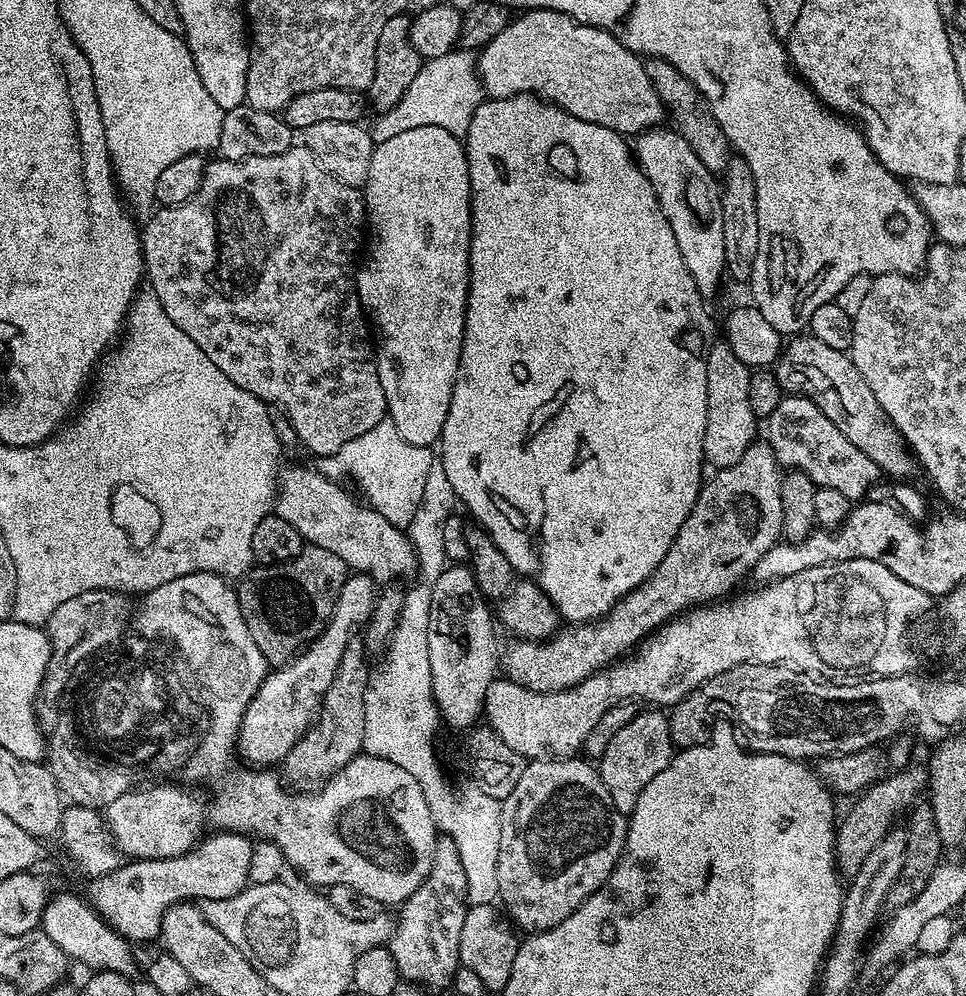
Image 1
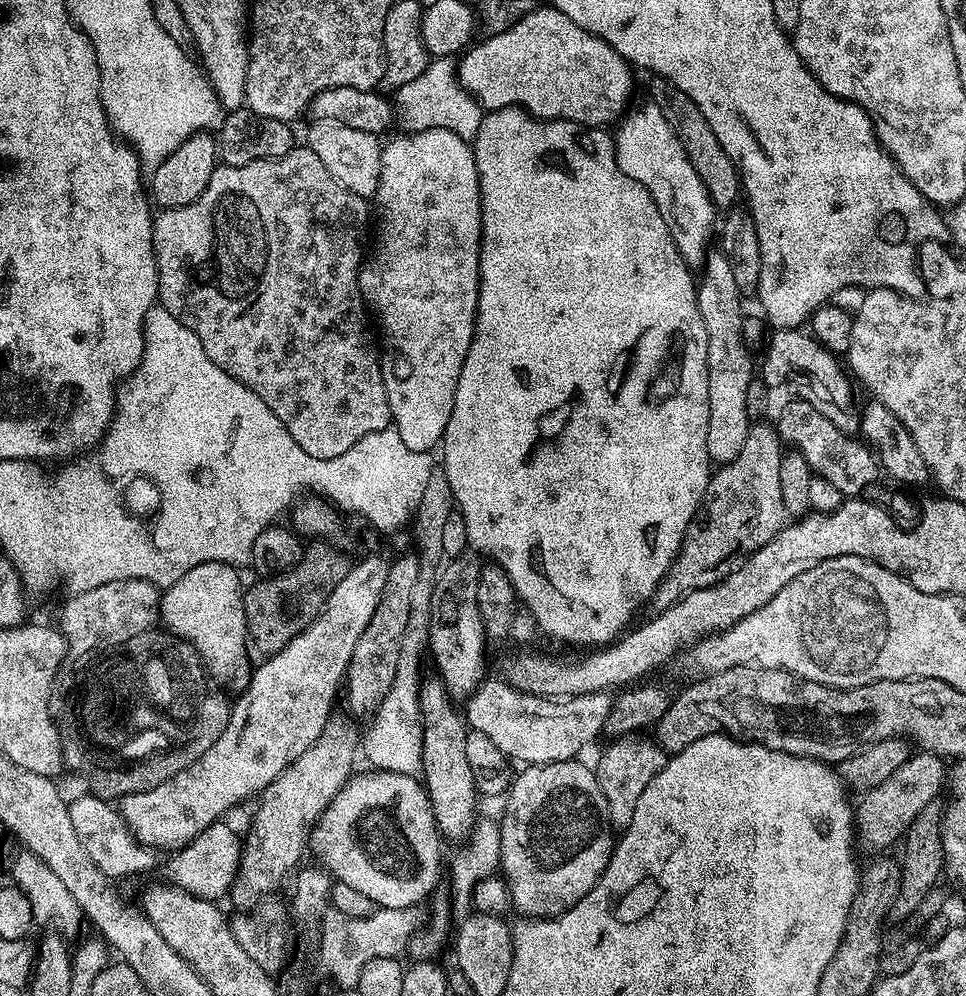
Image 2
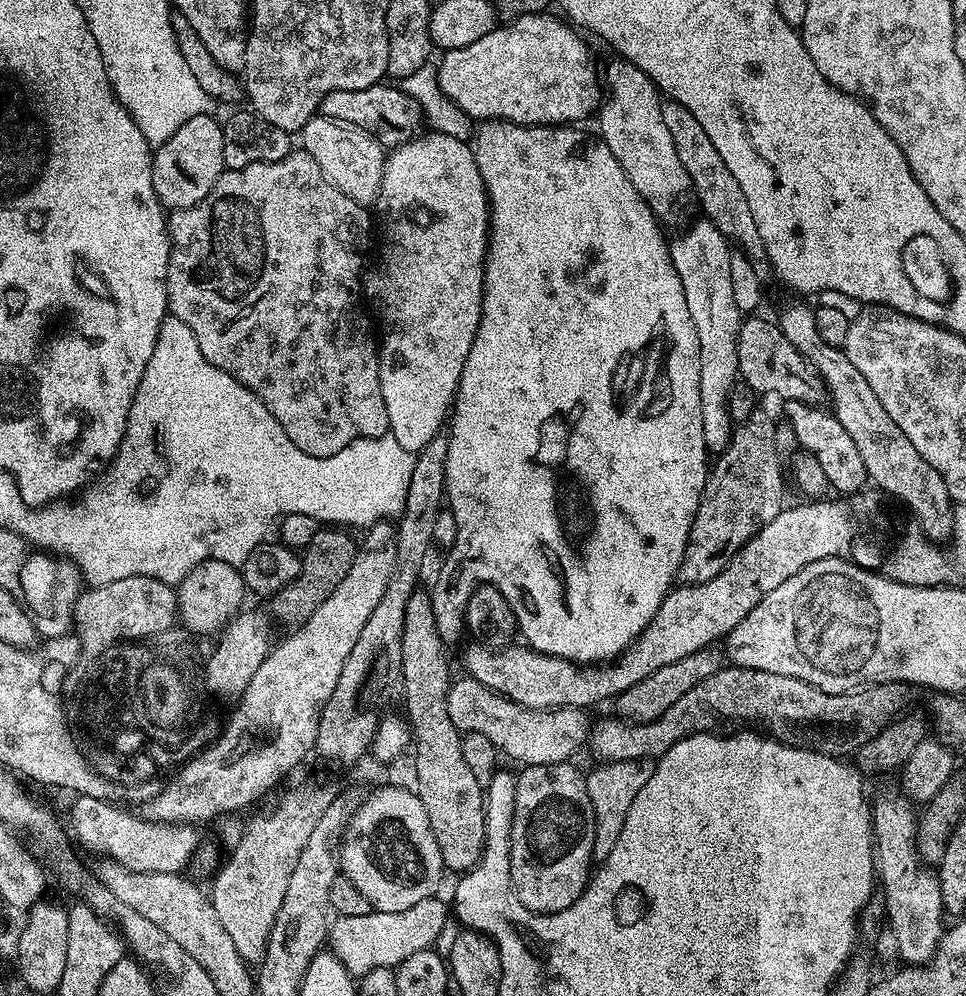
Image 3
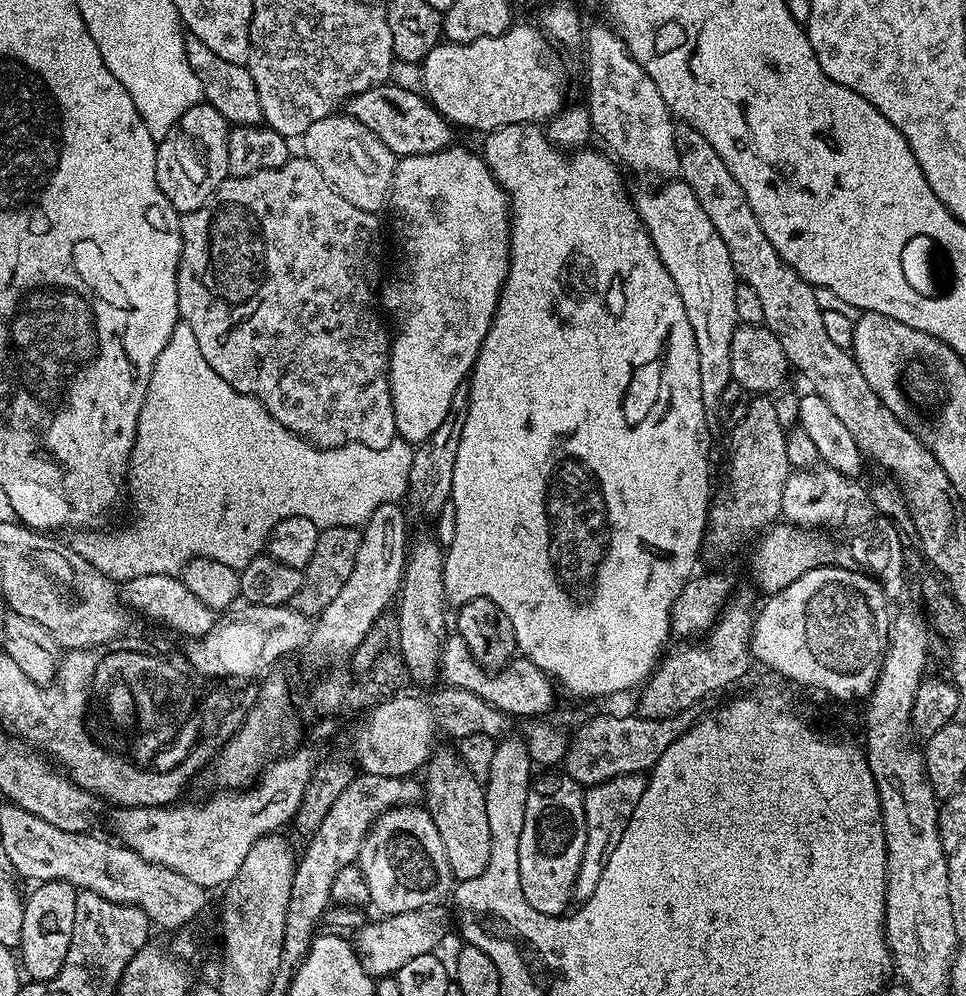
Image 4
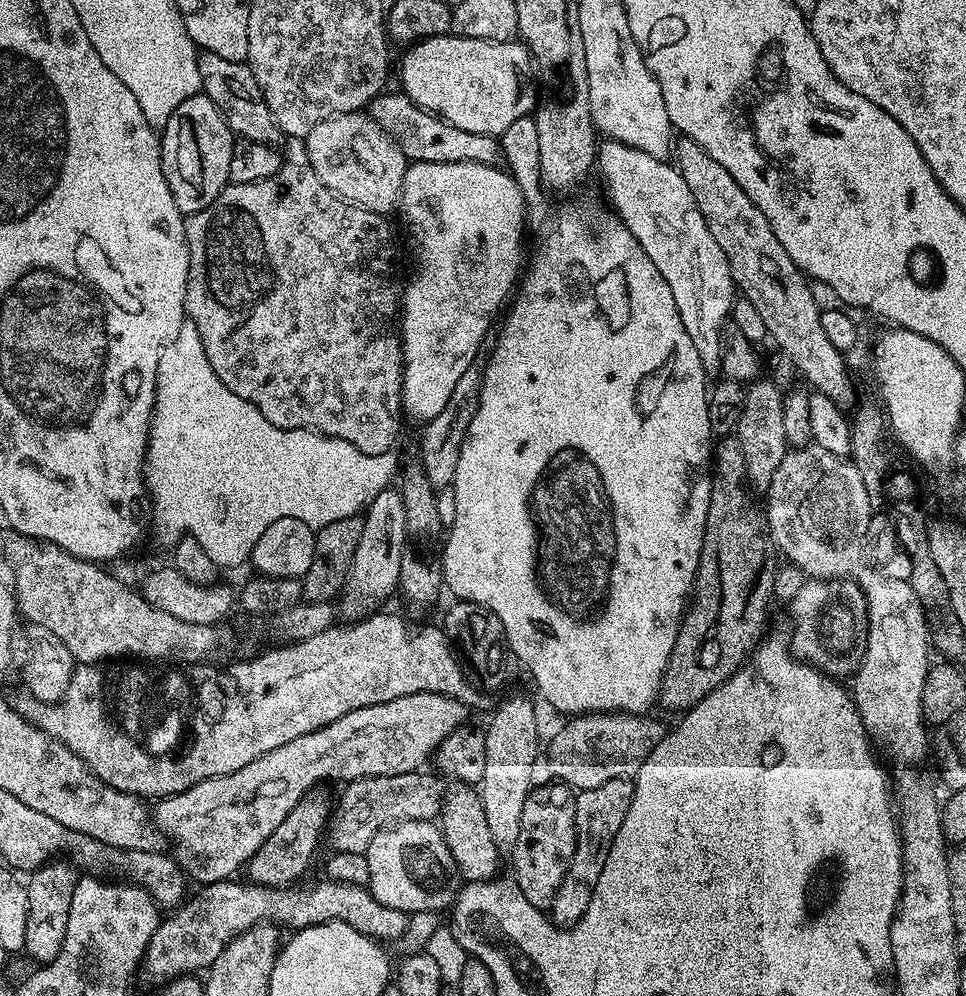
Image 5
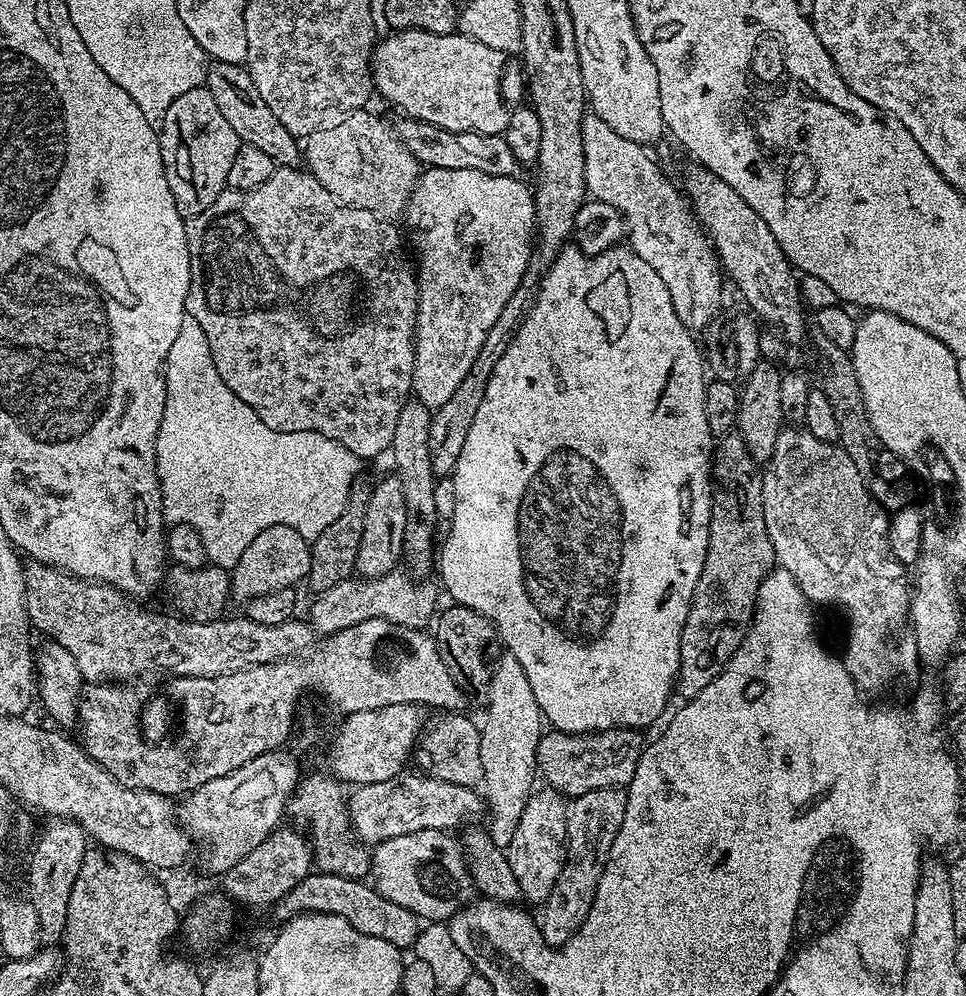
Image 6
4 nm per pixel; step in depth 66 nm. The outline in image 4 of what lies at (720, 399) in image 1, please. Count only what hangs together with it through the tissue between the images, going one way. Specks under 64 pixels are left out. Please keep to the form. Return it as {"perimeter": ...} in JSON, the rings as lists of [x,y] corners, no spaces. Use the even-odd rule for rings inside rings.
{"perimeter":[[[681,180],[659,186],[657,192],[644,192],[635,197],[636,213],[650,234],[654,250],[658,250],[662,266],[666,266],[670,278],[674,278],[674,286],[678,286],[682,306],[686,306],[686,318],[690,318],[694,342],[698,346],[698,378],[702,378],[704,407],[712,410],[727,384],[733,381],[730,338],[734,338],[738,323],[735,312],[738,277],[732,269],[726,244],[690,186]]]}

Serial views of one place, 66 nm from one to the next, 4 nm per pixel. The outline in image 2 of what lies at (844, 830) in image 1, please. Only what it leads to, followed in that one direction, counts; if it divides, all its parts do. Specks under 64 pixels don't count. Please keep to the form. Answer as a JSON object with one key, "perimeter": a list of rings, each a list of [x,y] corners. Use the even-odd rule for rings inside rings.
{"perimeter":[[[916,750],[909,755],[906,762],[902,762],[902,766],[898,766],[898,770],[894,770],[894,774],[890,774],[890,778],[886,778],[886,782],[882,782],[882,786],[874,786],[866,793],[859,797],[858,803],[854,808],[854,823],[856,825],[856,843],[859,851],[876,852],[872,854],[880,854],[883,848],[888,848],[892,843],[899,841],[907,832],[908,827],[920,816],[921,812],[929,807],[928,804],[940,792],[940,787],[946,784],[946,764],[941,757],[934,752],[925,752]]]}

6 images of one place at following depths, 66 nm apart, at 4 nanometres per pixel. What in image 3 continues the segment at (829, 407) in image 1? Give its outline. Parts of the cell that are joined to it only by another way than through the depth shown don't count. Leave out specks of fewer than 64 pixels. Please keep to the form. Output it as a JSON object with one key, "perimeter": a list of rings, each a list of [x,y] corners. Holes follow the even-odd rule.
{"perimeter":[[[748,318],[740,325],[738,336],[738,368],[740,380],[758,394],[781,396],[784,402],[802,400],[806,404],[823,405],[826,389],[823,380],[806,367],[801,352],[782,334],[779,323]]]}

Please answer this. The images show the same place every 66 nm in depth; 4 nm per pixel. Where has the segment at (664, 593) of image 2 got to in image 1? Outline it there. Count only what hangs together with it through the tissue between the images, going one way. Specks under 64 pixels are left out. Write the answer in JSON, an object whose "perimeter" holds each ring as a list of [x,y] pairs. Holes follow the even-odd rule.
{"perimeter":[[[753,442],[746,454],[734,466],[719,469],[712,481],[700,489],[696,505],[690,510],[682,530],[674,538],[666,558],[658,562],[658,570],[646,578],[633,592],[623,596],[608,611],[607,616],[591,622],[569,627],[569,632],[561,631],[558,638],[538,640],[513,639],[513,644],[503,645],[499,657],[499,667],[503,675],[518,686],[526,686],[535,692],[566,692],[583,680],[590,679],[610,664],[617,663],[625,654],[631,653],[641,642],[648,639],[669,621],[675,620],[693,606],[704,606],[709,602],[727,597],[732,587],[752,569],[774,545],[782,540],[782,498],[780,497],[780,477],[782,469],[774,458],[774,450],[766,442]]]}

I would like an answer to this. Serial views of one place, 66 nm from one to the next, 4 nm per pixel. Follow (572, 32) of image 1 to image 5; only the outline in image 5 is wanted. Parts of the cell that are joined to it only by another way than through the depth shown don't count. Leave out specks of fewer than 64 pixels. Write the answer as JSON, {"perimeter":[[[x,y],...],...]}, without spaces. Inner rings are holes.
{"perimeter":[[[449,34],[418,40],[405,52],[408,53],[400,60],[399,84],[404,95],[419,108],[442,117],[447,124],[458,126],[458,130],[499,138],[510,125],[518,122],[518,118],[529,115],[538,103],[538,80],[534,75],[532,53],[516,40],[479,40]]]}

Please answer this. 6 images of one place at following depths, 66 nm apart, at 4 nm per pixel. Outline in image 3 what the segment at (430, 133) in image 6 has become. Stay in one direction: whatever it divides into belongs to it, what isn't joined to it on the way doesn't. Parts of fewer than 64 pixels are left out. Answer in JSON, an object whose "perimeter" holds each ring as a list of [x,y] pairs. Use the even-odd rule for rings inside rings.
{"perimeter":[[[392,82],[366,86],[366,90],[334,90],[334,94],[326,94],[326,98],[321,102],[319,115],[346,122],[350,126],[358,126],[364,132],[375,136],[388,150],[417,139],[422,132],[420,126],[422,128],[425,123],[418,102]]]}

